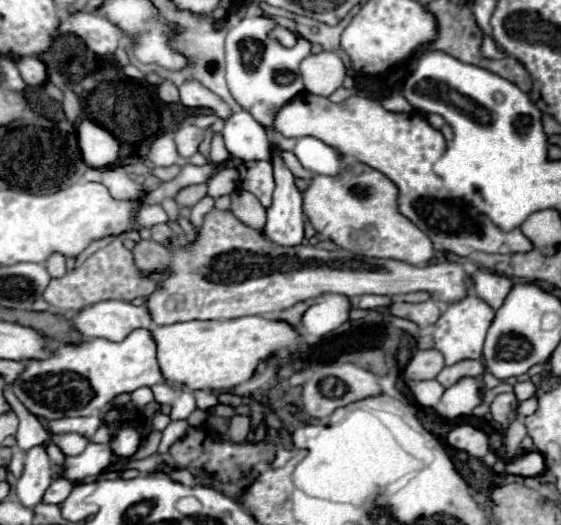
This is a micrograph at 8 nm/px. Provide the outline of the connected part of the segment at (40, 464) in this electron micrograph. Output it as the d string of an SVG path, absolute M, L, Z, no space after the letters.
M34 446L26 452L24 472L16 482L16 496L26 508L34 508L42 502L46 488L52 484L52 462L48 458L46 446Z

